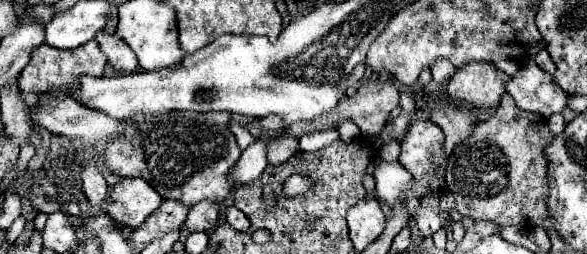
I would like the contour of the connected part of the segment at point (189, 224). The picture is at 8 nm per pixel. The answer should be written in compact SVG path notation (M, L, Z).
M202 200L200 204L194 204L190 208L188 220L184 222L184 228L190 232L202 230L202 232L210 232L218 226L220 220L220 204L210 204L208 200Z

